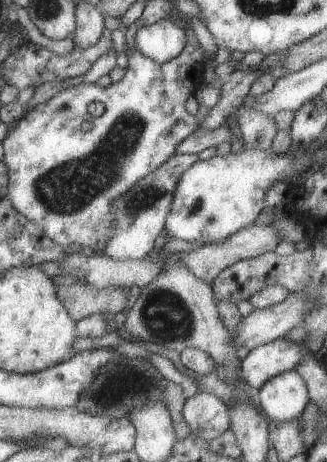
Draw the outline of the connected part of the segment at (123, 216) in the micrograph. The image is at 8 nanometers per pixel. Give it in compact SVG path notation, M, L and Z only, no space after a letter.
M172 155L150 174L135 182L123 195L111 202L113 231L103 247L103 254L113 259L141 259L154 248L158 234L164 228L165 218L180 175L198 161L198 155Z

